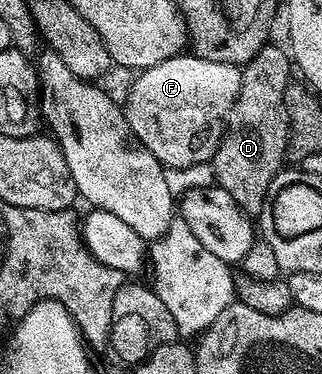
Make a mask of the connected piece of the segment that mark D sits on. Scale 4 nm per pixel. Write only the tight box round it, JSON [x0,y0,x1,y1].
[210,42,294,218]

